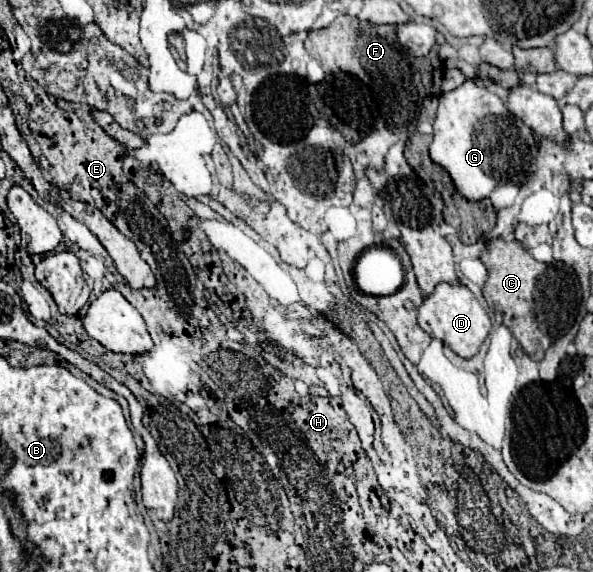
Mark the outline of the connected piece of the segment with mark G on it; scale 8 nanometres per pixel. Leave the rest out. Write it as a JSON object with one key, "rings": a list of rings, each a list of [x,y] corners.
{"rings":[[[466,80],[460,88],[440,94],[430,158],[450,174],[456,190],[466,200],[484,200],[498,184],[520,180],[530,170],[534,152],[534,132],[512,116],[504,102],[488,88]]]}

